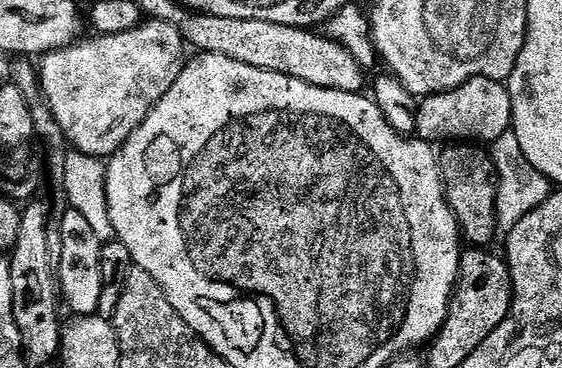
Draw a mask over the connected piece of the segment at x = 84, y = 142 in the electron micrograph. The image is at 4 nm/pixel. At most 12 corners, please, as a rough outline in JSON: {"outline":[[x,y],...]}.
{"outline":[[152,19],[41,57],[46,105],[85,156],[122,150],[188,45]]}

